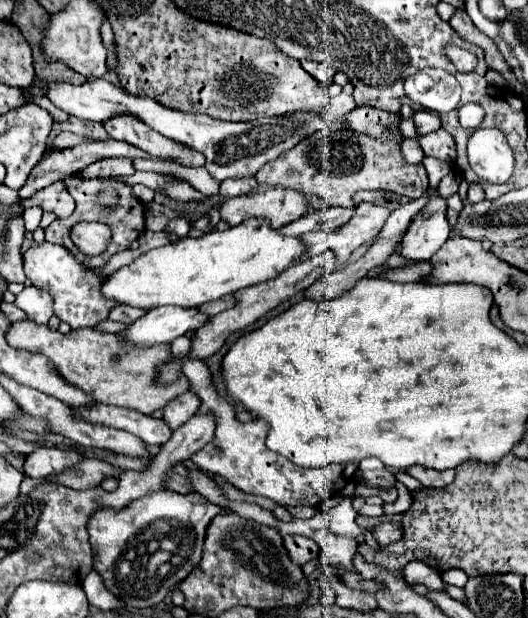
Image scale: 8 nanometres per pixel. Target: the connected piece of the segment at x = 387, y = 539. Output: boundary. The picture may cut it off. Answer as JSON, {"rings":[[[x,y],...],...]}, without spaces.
{"rings":[[[394,521],[378,523],[376,527],[370,529],[370,533],[372,533],[374,539],[376,539],[380,545],[384,545],[384,547],[394,545],[394,543],[398,543],[398,541],[402,539],[402,527],[400,527],[400,523],[394,523]]]}

